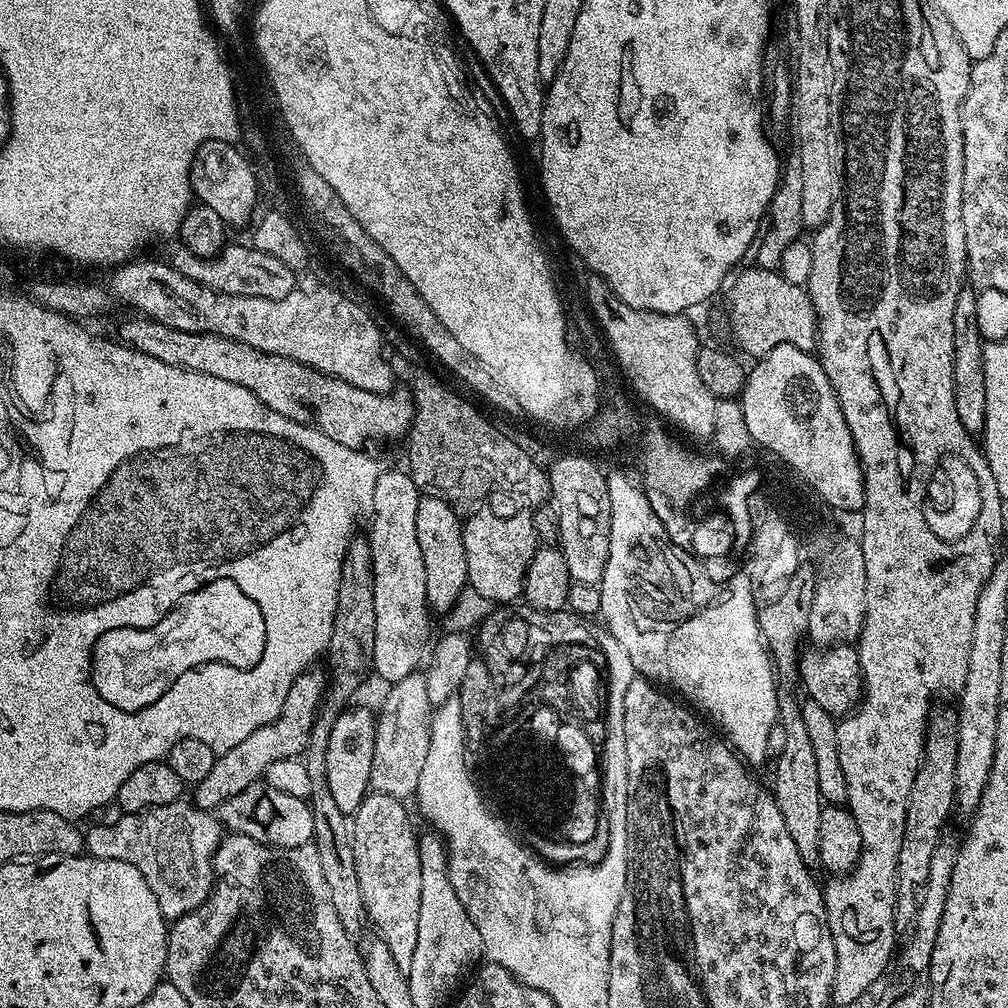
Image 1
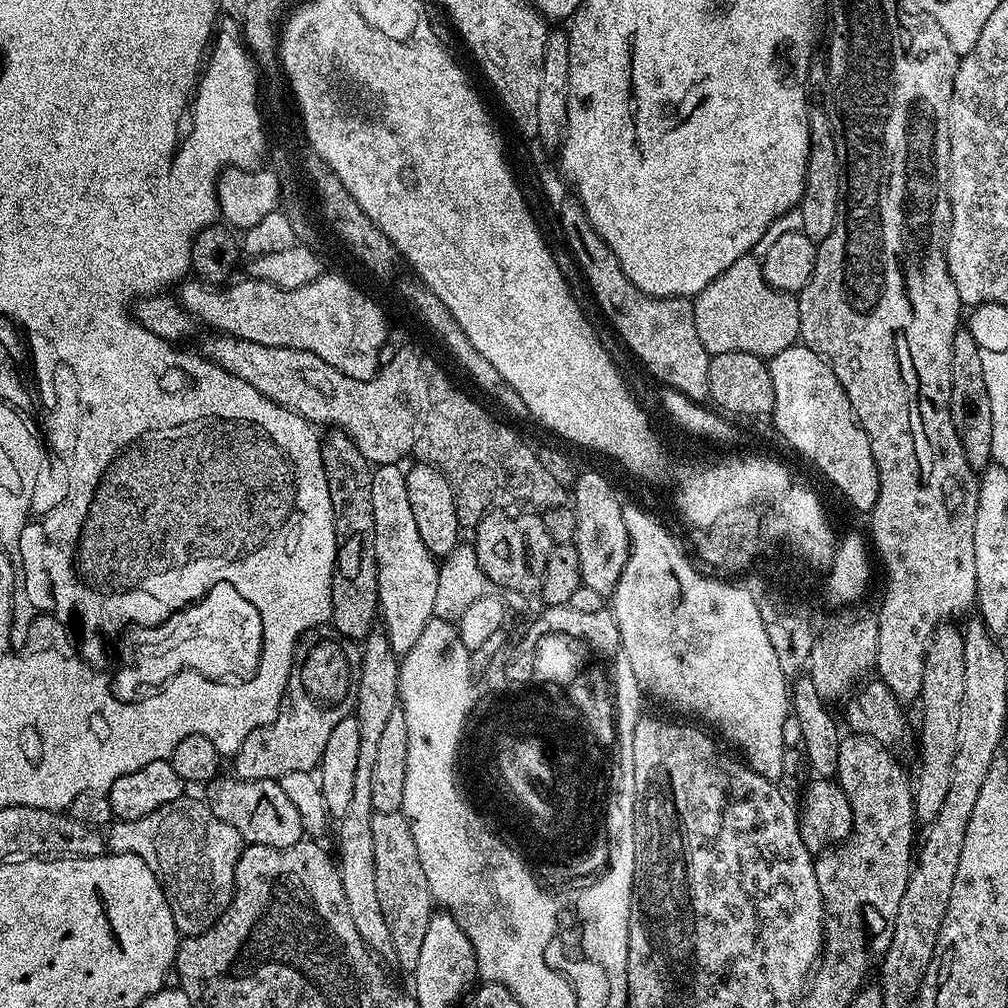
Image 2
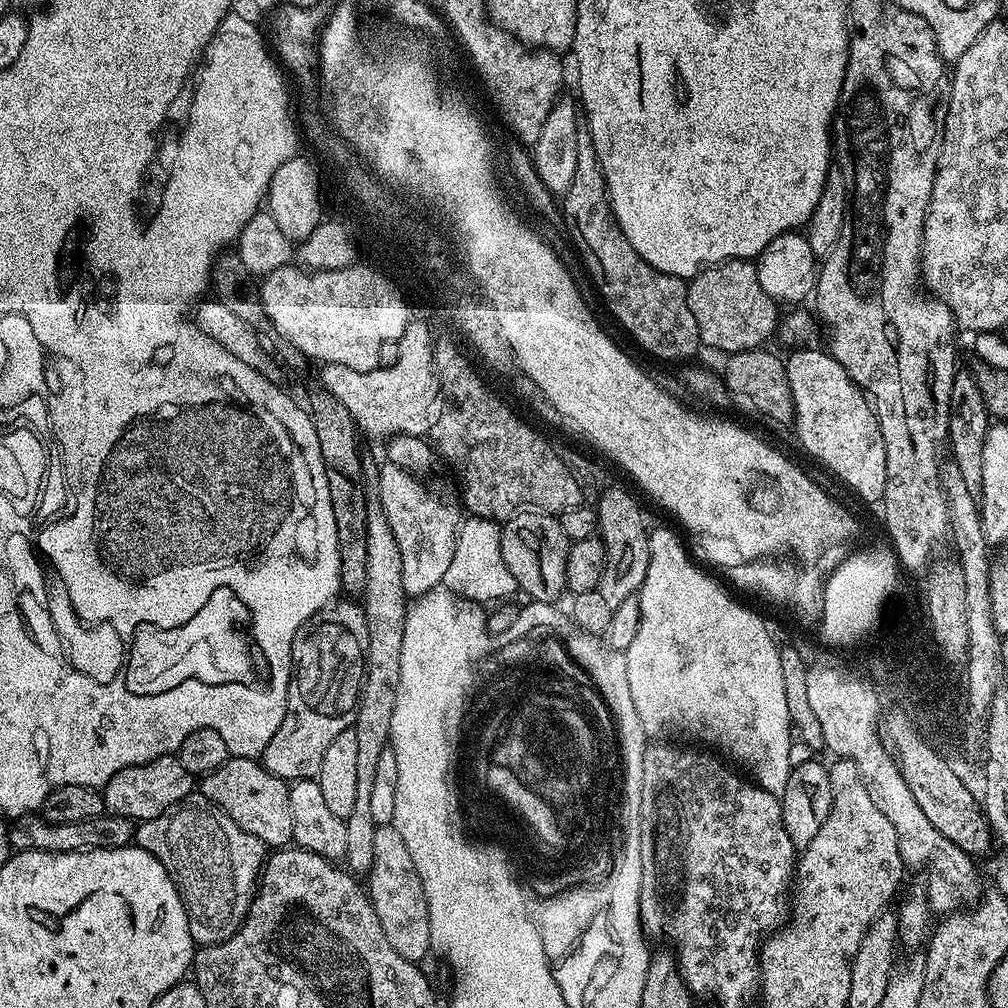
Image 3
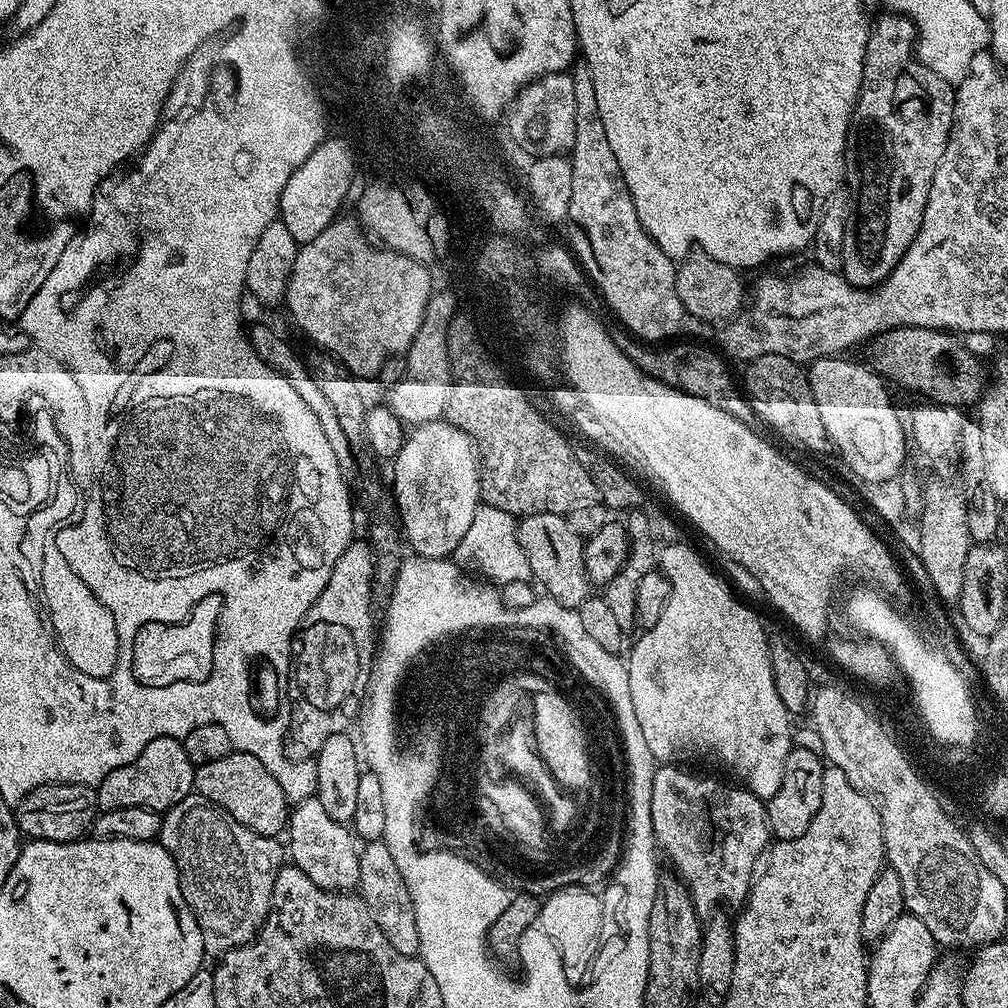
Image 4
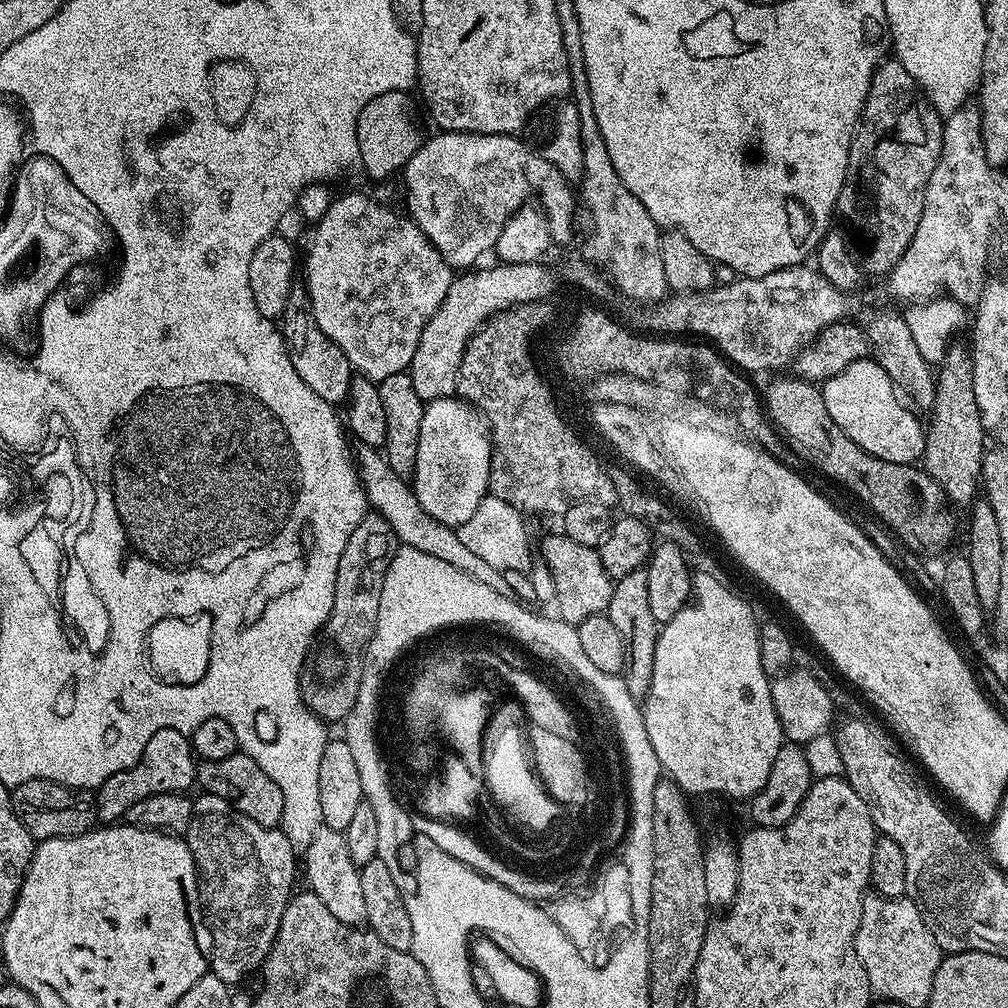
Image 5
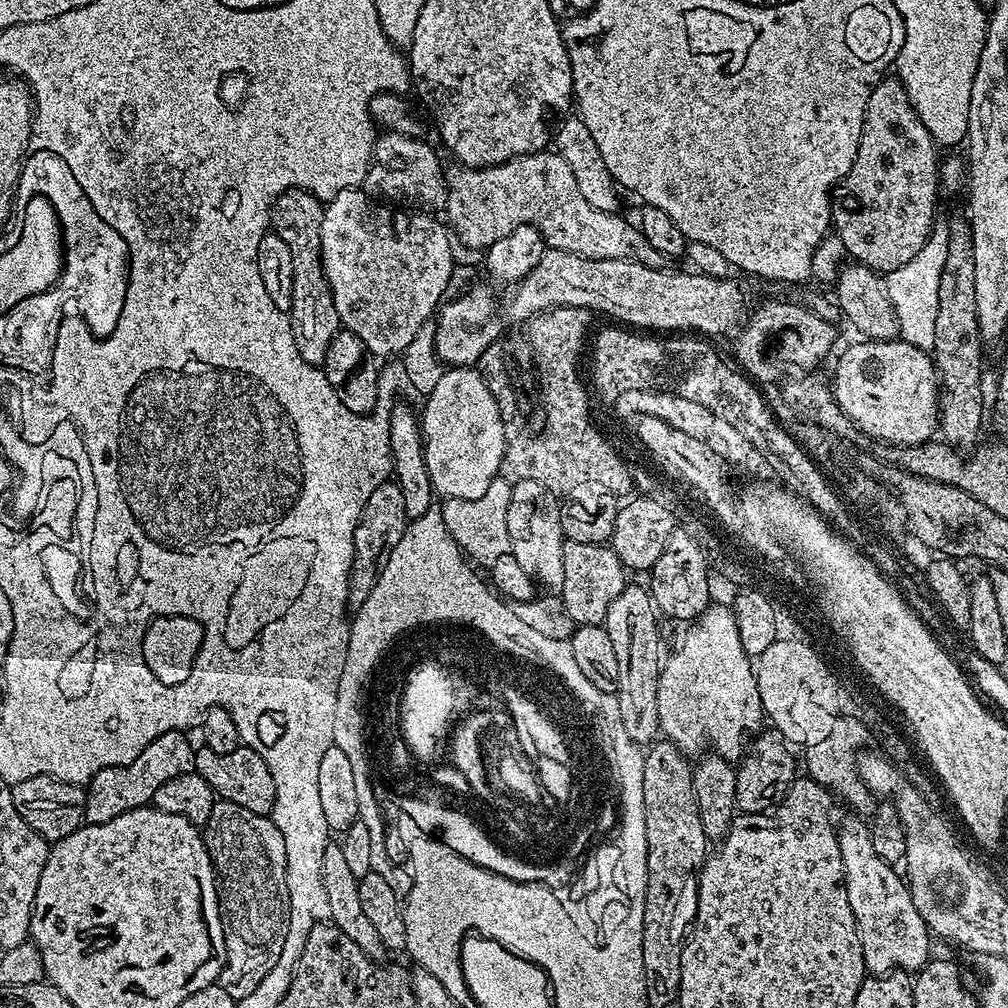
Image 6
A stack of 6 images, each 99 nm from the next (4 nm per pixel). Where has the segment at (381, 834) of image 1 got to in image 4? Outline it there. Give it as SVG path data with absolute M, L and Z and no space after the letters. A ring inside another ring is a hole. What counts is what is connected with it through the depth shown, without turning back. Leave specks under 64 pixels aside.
M383 840L367 841L360 848L358 862L358 895L366 902L370 914L374 914L374 922L386 934L390 946L398 950L398 954L419 957L418 922L414 918L414 902L410 898L410 890L402 880L398 870L398 862L394 862L395 851L386 846Z

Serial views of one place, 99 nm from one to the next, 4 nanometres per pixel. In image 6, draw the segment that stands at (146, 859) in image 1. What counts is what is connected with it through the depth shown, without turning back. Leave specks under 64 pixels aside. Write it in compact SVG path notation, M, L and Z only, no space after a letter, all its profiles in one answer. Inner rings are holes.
M217 799L214 810L210 810L210 818L208 823L203 825L202 835L206 850L212 859L212 869L216 872L216 896L220 900L220 917L224 923L224 968L220 971L218 983L222 990L226 990L226 994L230 994L230 998L238 1001L246 998L246 994L250 994L258 986L258 982L262 982L262 978L266 978L266 974L270 974L270 970L274 970L274 966L278 966L278 958L282 958L282 946L286 946L286 934L288 933L286 842L282 842L282 834L278 830L278 826L274 826L274 822L268 816L259 816L250 810L242 810L242 806L221 799Z

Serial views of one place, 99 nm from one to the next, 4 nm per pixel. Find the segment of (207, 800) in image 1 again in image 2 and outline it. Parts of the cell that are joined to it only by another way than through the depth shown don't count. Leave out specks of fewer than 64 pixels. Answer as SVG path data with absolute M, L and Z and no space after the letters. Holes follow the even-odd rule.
M339 634L313 642L307 656L293 663L288 689L280 703L276 720L250 733L237 750L234 774L239 780L279 781L286 774L319 769L330 732L342 718L356 711L356 681L360 671L362 648L355 640Z

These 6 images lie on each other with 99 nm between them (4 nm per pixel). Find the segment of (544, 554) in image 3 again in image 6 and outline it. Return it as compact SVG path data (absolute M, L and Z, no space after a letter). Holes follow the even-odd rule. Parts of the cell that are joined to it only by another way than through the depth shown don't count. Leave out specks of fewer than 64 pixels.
M573 540L565 543L562 557L565 578L558 595L564 601L573 625L603 625L606 614L610 610L610 602L614 602L614 598L618 598L618 594L622 594L626 586L624 563L611 546Z

